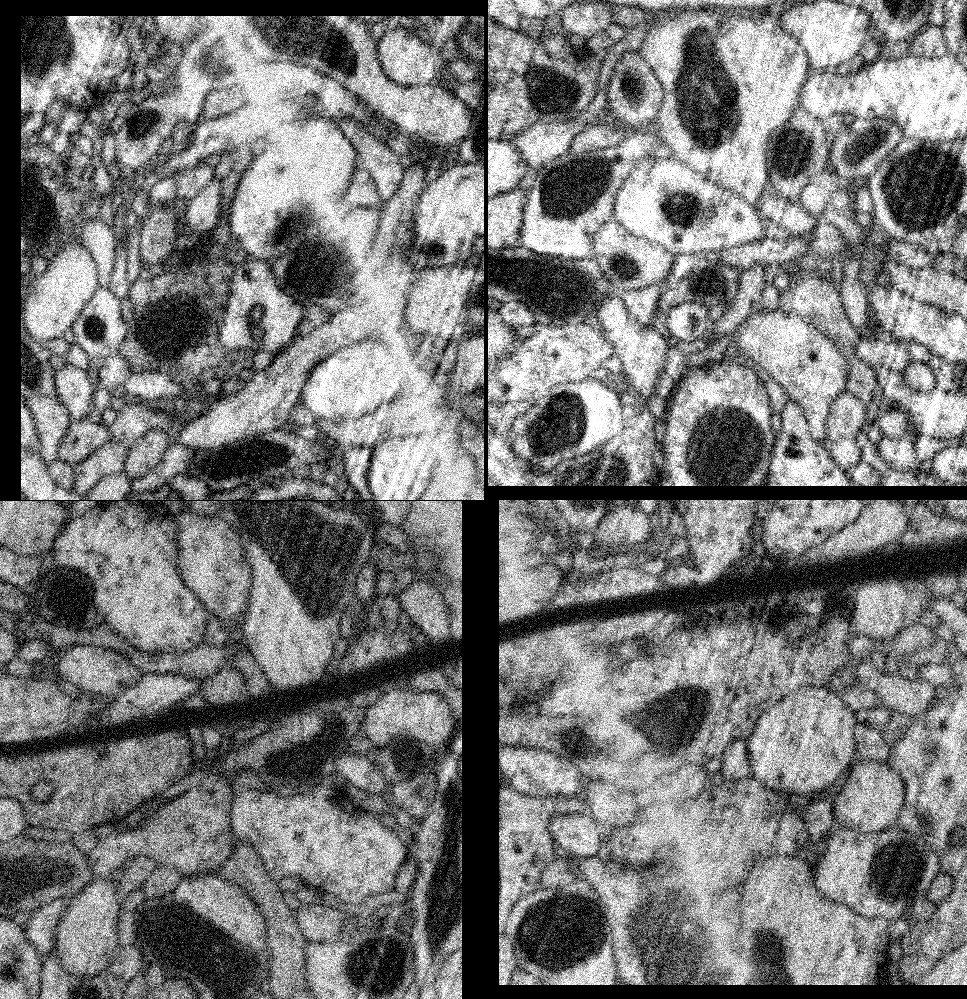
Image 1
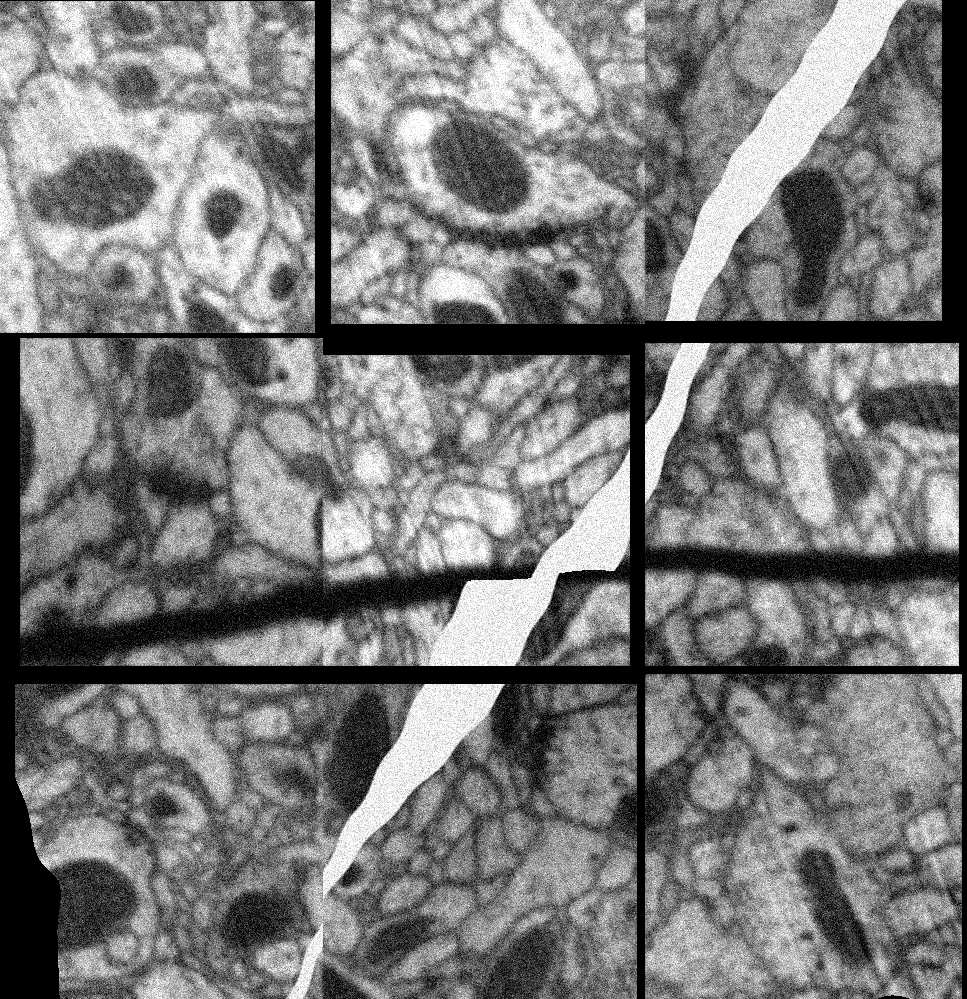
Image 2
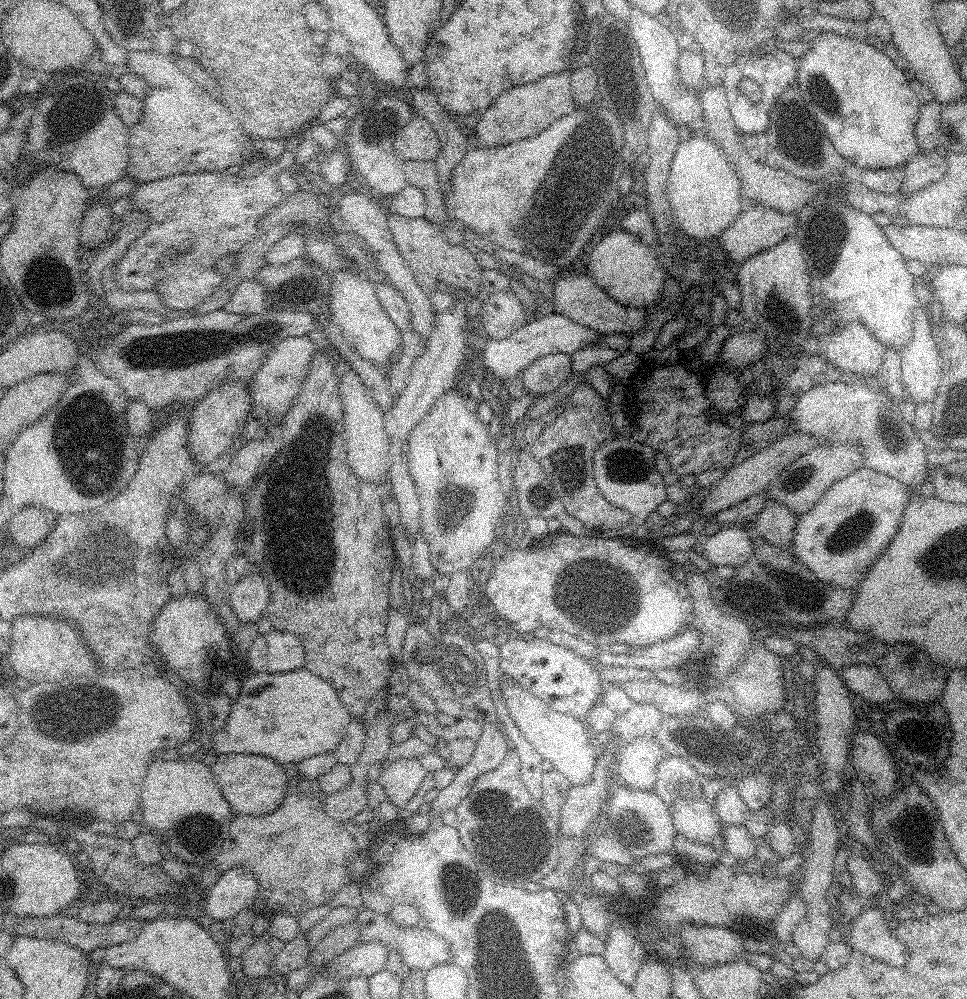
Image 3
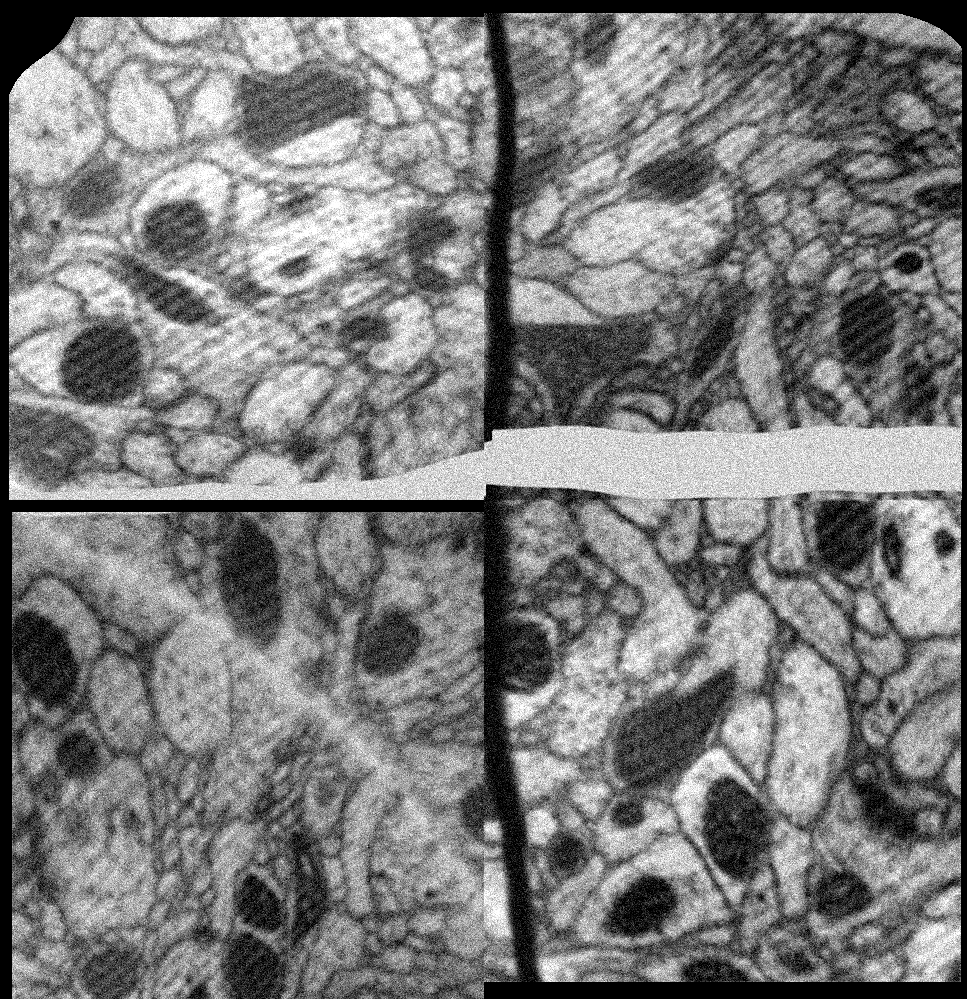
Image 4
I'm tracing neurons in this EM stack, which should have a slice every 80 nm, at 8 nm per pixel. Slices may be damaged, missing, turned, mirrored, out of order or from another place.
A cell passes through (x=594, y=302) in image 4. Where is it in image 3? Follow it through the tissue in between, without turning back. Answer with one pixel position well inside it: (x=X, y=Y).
(x=519, y=111)

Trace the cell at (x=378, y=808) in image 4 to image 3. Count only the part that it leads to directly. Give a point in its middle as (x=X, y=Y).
(x=560, y=739)

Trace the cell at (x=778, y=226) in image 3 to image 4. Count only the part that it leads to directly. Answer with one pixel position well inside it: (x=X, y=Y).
(x=802, y=601)

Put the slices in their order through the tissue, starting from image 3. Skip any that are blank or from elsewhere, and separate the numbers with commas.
3, 2, 1, 4

